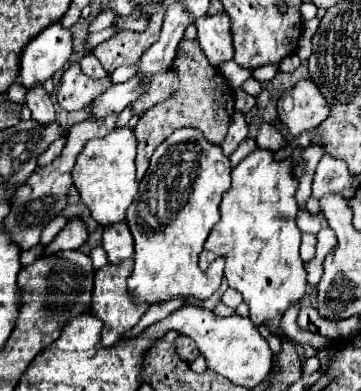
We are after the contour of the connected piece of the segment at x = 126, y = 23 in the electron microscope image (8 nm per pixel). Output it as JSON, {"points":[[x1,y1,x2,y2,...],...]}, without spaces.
{"points":[[117,16,115,20,113,20,113,26,117,28,117,30,135,30,135,32,143,31,148,24,148,20,145,18,133,18,133,16]]}

